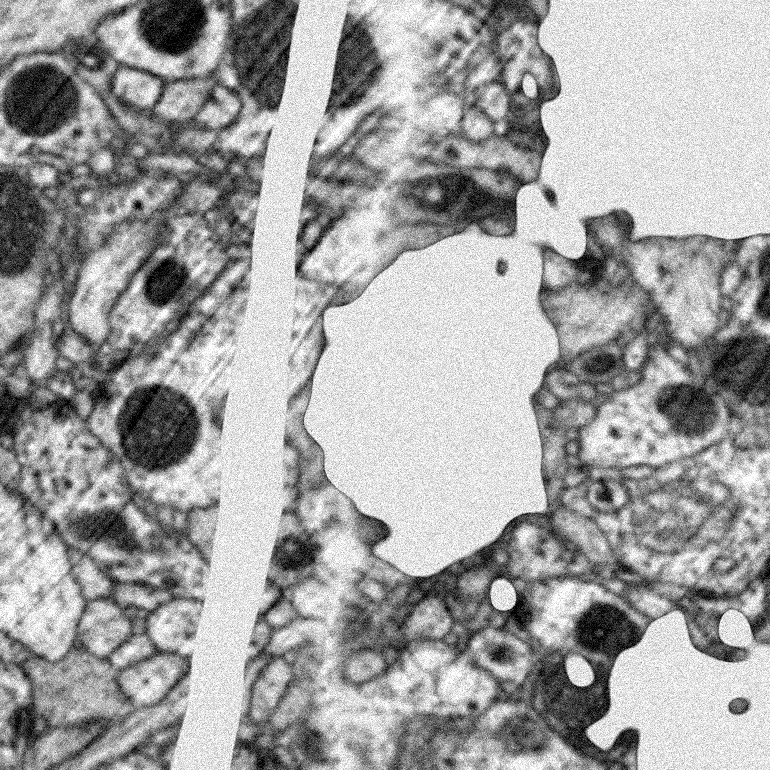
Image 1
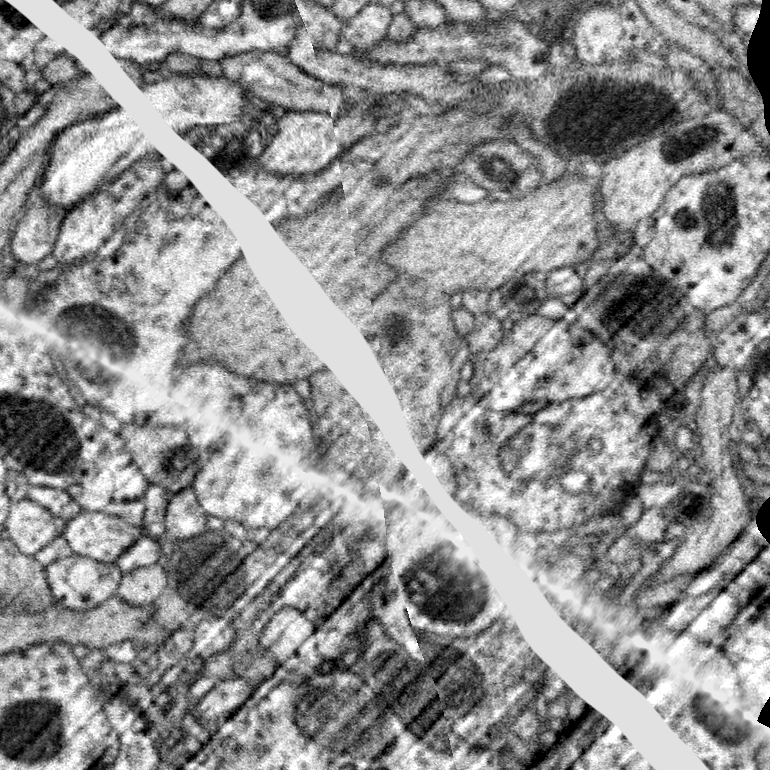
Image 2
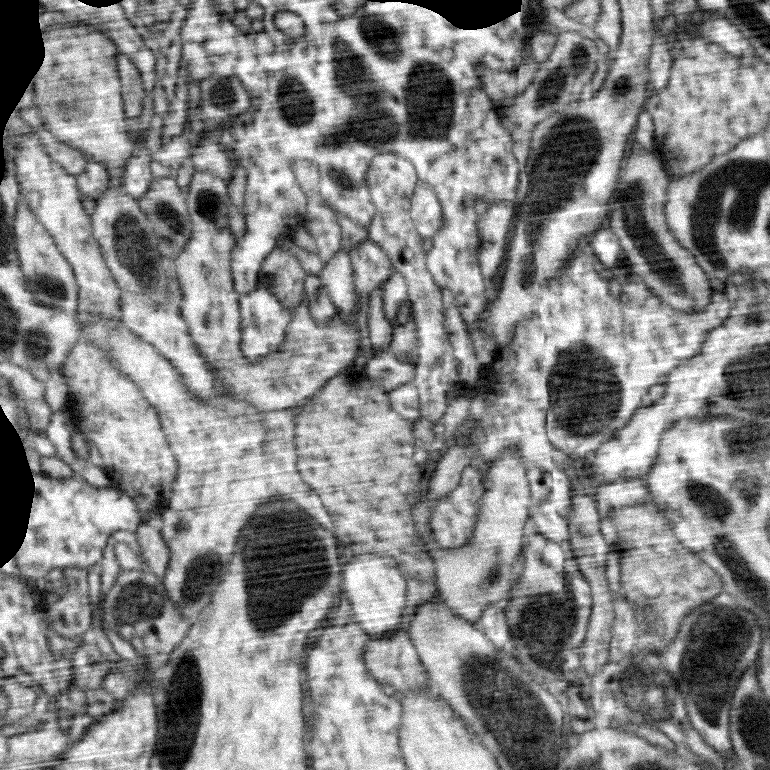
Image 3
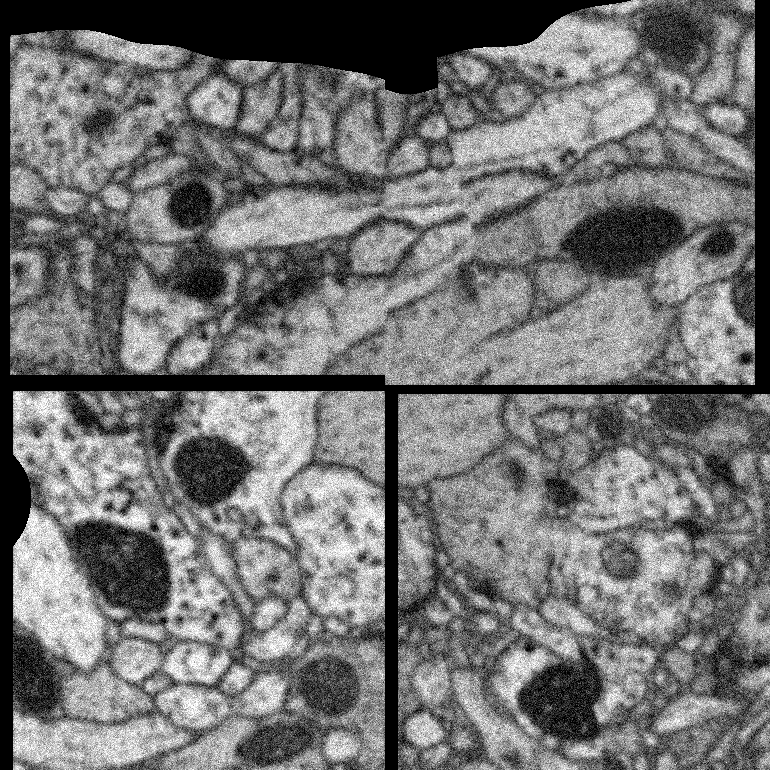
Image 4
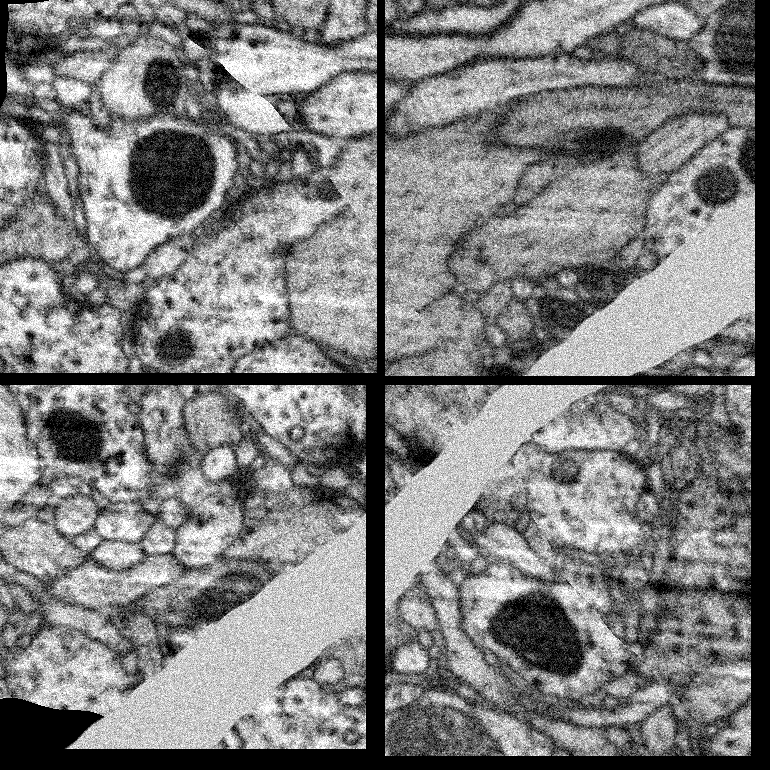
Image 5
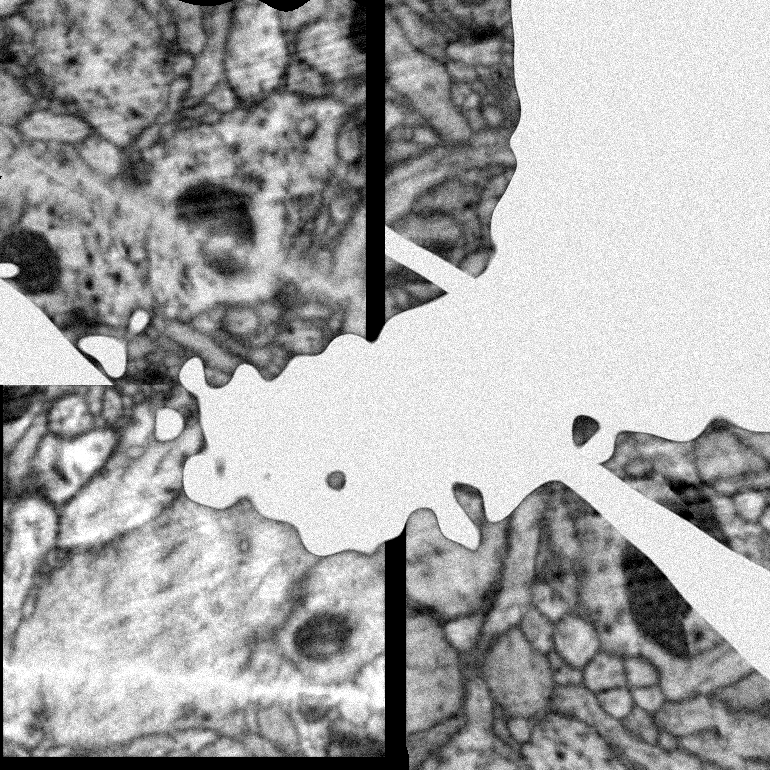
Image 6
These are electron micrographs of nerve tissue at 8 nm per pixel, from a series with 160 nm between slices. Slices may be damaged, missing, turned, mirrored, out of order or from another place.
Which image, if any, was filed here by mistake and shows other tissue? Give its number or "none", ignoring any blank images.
3

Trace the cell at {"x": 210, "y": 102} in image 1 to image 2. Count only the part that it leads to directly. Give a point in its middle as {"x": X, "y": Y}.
{"x": 225, "y": 11}

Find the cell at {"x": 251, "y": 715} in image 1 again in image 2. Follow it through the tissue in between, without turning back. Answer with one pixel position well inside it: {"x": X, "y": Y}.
{"x": 142, "y": 588}

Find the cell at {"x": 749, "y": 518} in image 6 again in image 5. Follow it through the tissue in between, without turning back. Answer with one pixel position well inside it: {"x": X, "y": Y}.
{"x": 221, "y": 462}

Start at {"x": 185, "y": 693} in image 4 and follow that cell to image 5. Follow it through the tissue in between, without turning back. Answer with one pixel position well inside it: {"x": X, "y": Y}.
{"x": 116, "y": 556}

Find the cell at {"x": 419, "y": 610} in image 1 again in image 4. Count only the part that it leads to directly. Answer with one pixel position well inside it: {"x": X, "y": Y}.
{"x": 432, "y": 681}

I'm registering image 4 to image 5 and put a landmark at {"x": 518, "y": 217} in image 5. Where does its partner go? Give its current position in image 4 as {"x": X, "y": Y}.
{"x": 558, "y": 324}

